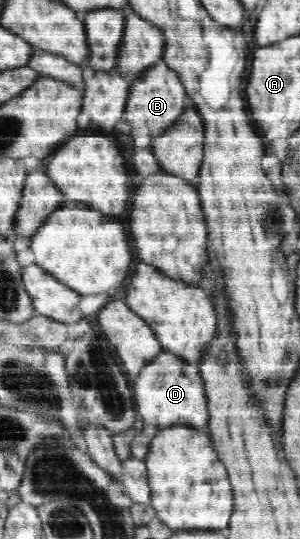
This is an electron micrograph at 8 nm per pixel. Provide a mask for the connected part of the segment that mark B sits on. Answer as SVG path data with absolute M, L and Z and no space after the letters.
M163 61L149 67L130 87L123 119L132 125L132 139L136 148L150 148L150 143L162 135L188 106L186 88L182 85L178 72L170 69Z

